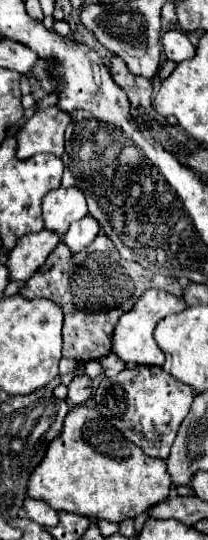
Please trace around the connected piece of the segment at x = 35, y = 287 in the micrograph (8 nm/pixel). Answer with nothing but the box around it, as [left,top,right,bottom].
[19,236,181,360]

